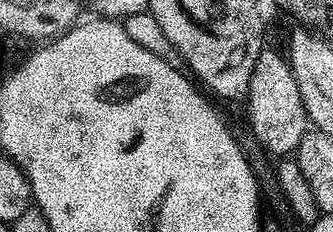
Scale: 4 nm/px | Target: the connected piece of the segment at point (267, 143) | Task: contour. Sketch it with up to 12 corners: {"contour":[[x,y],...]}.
{"contour":[[282,52],[257,55],[245,98],[263,149],[296,152],[305,103]]}

